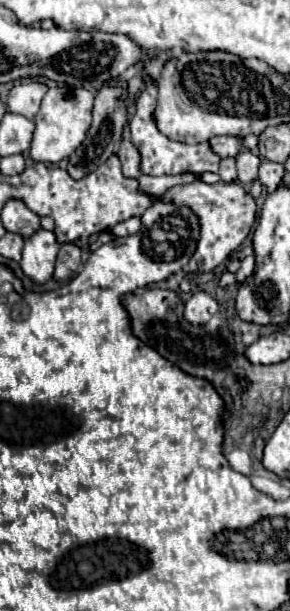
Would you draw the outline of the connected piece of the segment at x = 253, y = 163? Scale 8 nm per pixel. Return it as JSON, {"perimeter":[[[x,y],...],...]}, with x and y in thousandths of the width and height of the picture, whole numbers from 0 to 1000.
{"perimeter":[[[841,244],[814,257],[814,270],[821,270],[821,296],[828,300],[869,300],[876,293],[890,293],[897,260],[883,254],[869,254],[855,244]]]}

